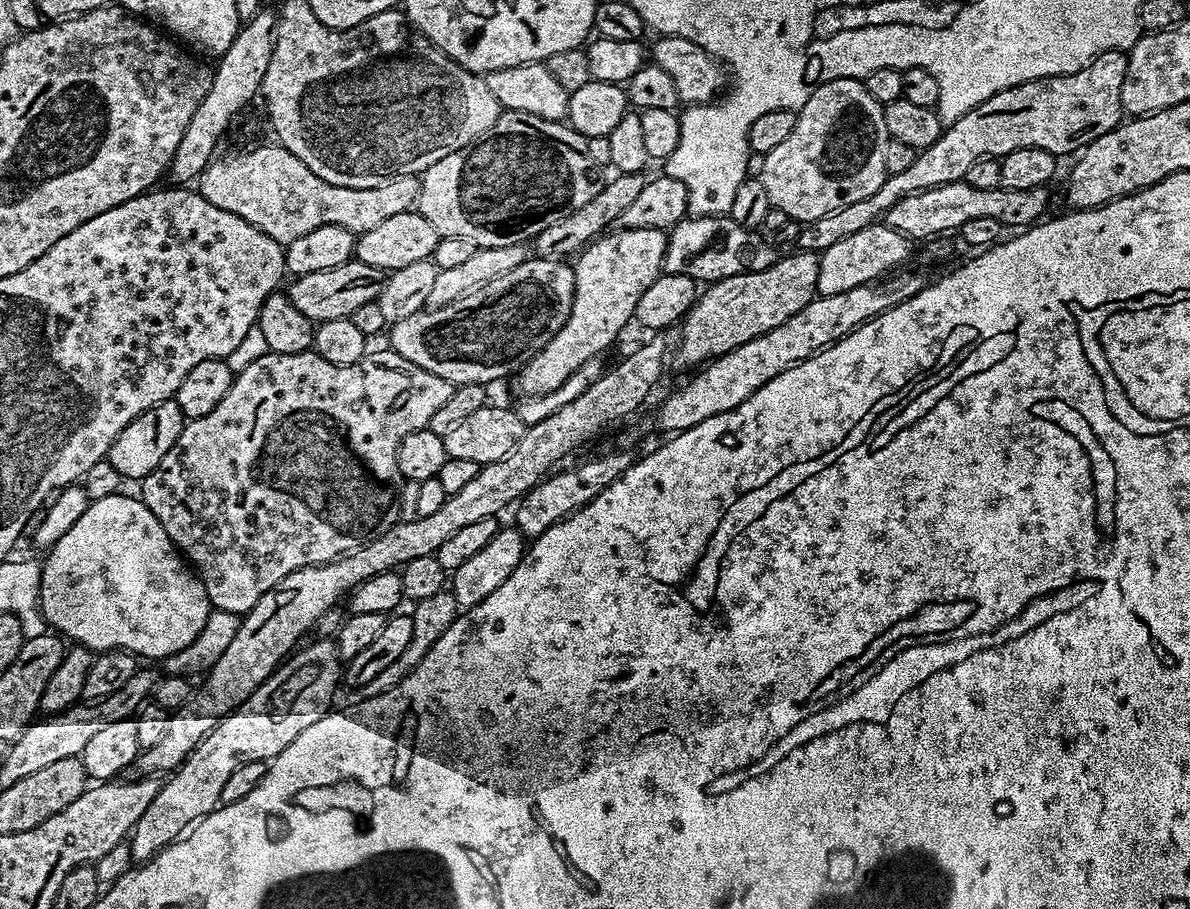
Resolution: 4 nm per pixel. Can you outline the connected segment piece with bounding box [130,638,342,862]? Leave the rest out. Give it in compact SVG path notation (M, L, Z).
M332 638L307 644L297 647L272 676L246 698L246 702L239 704L223 720L216 721L208 736L202 738L184 763L161 783L158 794L154 794L154 802L146 806L146 814L138 818L130 833L133 861L151 860L219 808L222 786L238 766L259 760L271 762L306 730L306 726L314 726L318 718L330 711L336 683L339 685L342 680L340 652Z

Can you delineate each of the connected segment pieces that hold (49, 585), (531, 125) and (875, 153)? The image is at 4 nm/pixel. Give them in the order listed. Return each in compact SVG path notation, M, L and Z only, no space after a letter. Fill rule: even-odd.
M117 494L107 496L101 500L94 500L89 503L87 510L82 514L82 518L78 518L78 522L74 522L74 526L70 526L70 530L66 530L66 534L62 534L62 538L58 538L58 542L47 549L45 560L42 560L40 569L40 607L41 614L44 615L45 621L49 625L52 624L57 633L61 637L67 638L69 641L75 642L77 645L92 649L93 653L109 652L111 648L122 648L126 652L131 652L137 658L149 656L152 660L163 661L165 658L172 656L175 652L180 652L186 646L190 646L194 642L194 638L198 638L198 634L202 632L208 621L208 615L214 611L212 604L208 601L208 595L204 589L204 584L200 581L200 577L186 563L183 555L178 551L172 539L166 534L166 530L162 526L162 522L158 522L158 518L154 518L154 514L148 509L143 499L132 496L124 496L125 494Z
M504 110L501 111L498 122L494 122L494 126L490 126L490 130L486 130L486 134L482 134L474 142L454 150L454 154L446 154L446 158L434 162L434 166L427 168L419 177L418 211L424 215L426 222L430 222L430 226L434 226L434 230L438 230L438 234L442 238L446 236L462 238L462 242L474 242L477 248L527 245L529 242L535 241L536 236L542 234L542 230L546 230L546 226L554 226L554 222L566 218L566 214L574 214L574 210L578 210L578 206L586 206L586 202L590 202L590 198L594 198L594 194L598 194L601 185L596 181L596 175L598 175L598 169L588 153L586 137L578 134L567 123L538 118L538 114Z
M847 76L837 78L818 86L814 94L796 112L794 130L774 150L764 153L766 166L762 166L760 181L766 186L766 198L769 205L783 210L789 220L807 222L814 218L822 218L822 214L830 214L834 210L842 210L842 206L850 206L850 202L862 202L882 186L885 178L886 162L886 118L884 105L874 102L864 89L864 81Z

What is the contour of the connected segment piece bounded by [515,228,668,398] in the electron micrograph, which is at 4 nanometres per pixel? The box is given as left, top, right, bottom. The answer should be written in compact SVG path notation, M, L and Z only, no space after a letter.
M620 228L591 241L575 257L576 285L570 318L566 318L566 326L562 326L562 330L558 330L558 334L530 363L525 364L515 377L521 397L545 396L558 390L583 364L597 359L601 355L599 352L606 351L619 338L620 331L628 323L630 325L633 323L638 298L642 298L646 286L650 286L650 282L661 276L667 245L668 238L663 228Z

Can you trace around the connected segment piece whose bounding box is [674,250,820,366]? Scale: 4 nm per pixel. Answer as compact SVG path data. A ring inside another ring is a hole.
M796 250L793 256L781 255L769 268L761 272L743 272L730 278L709 283L697 295L692 309L678 325L680 341L674 344L674 356L680 364L703 366L709 360L726 354L774 326L782 326L786 318L794 318L802 306L816 299L818 293L819 255Z

